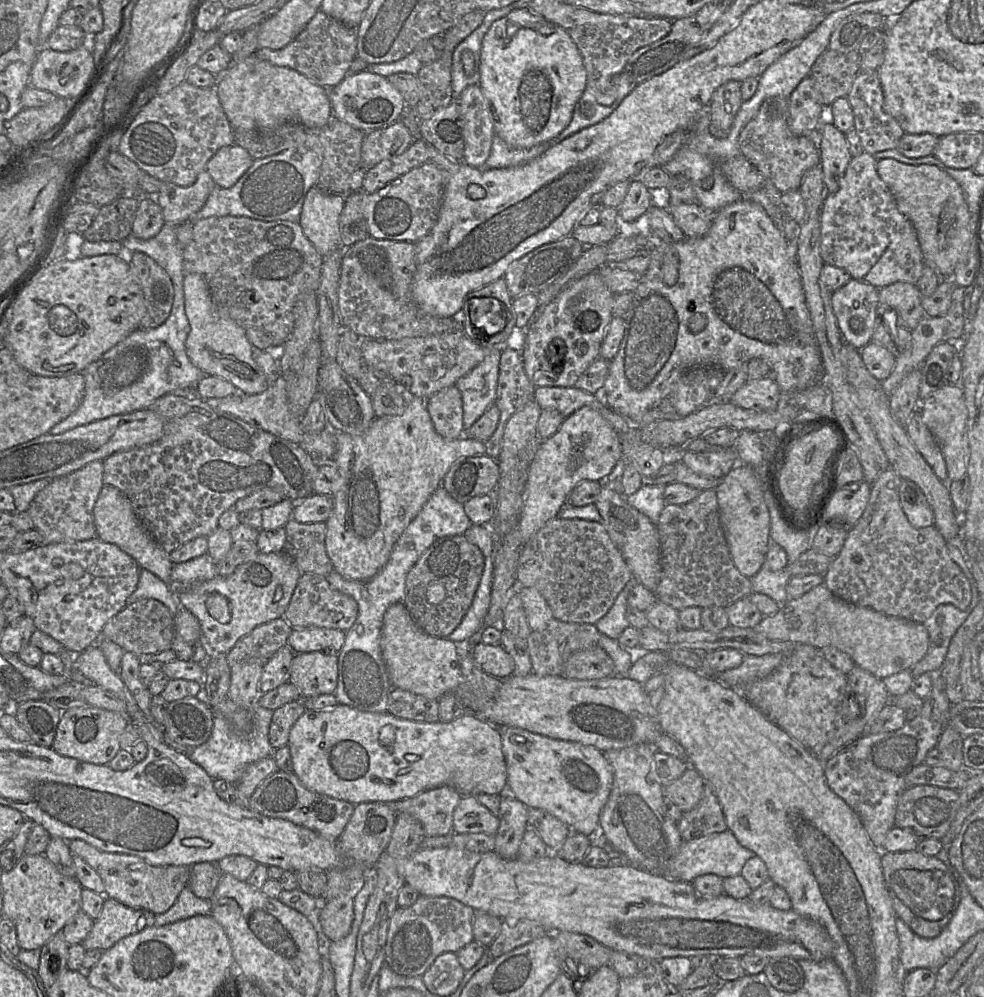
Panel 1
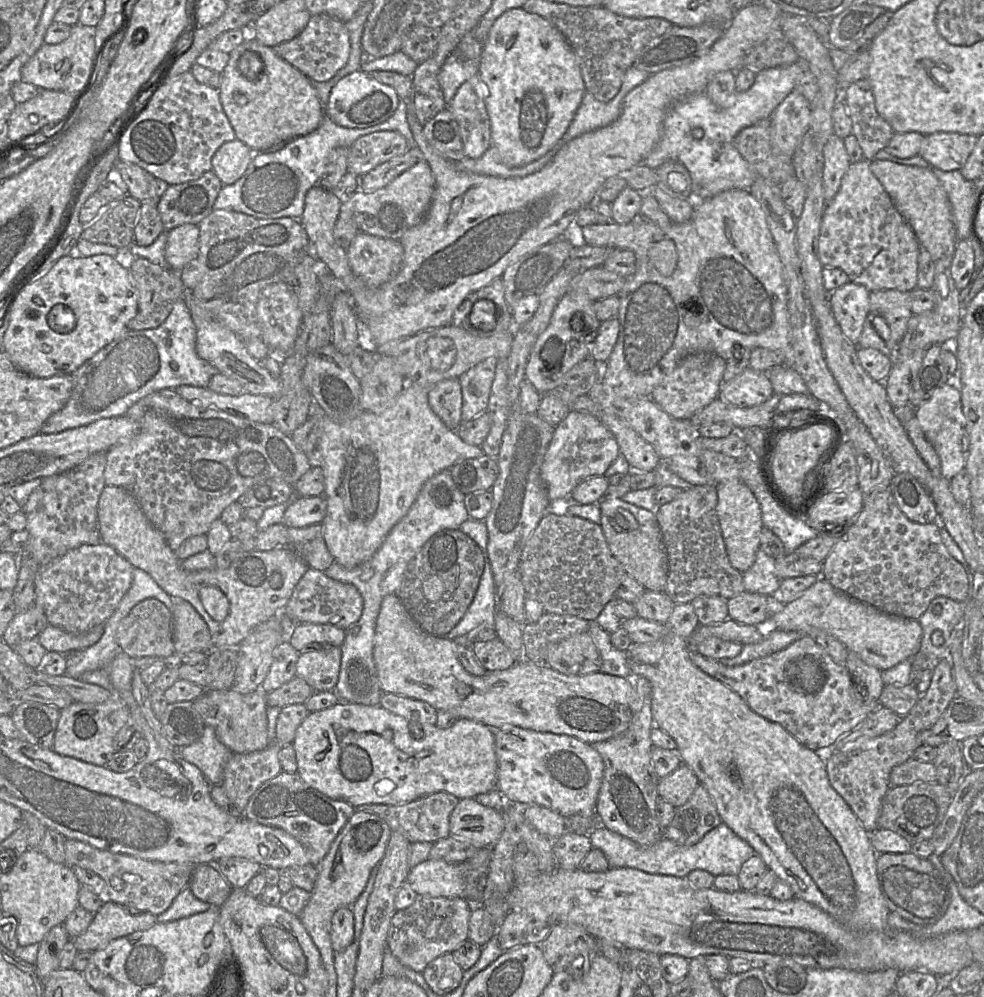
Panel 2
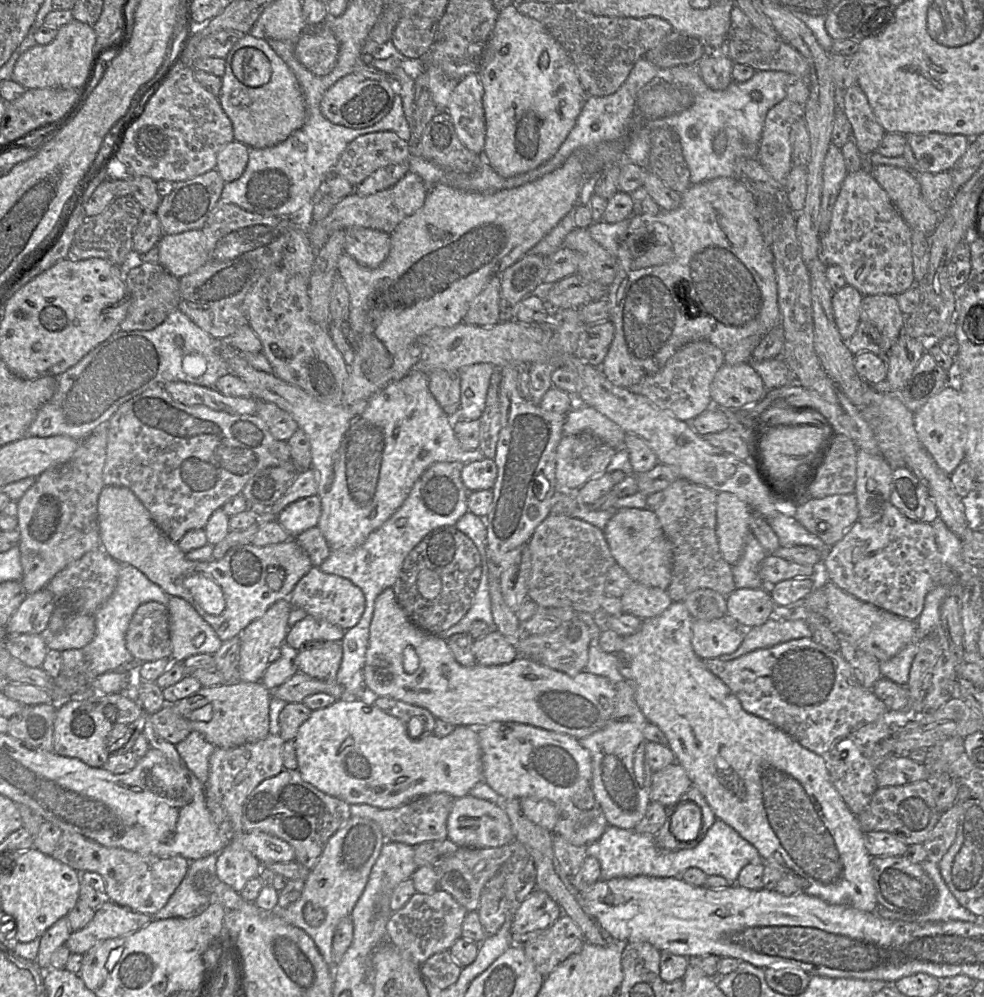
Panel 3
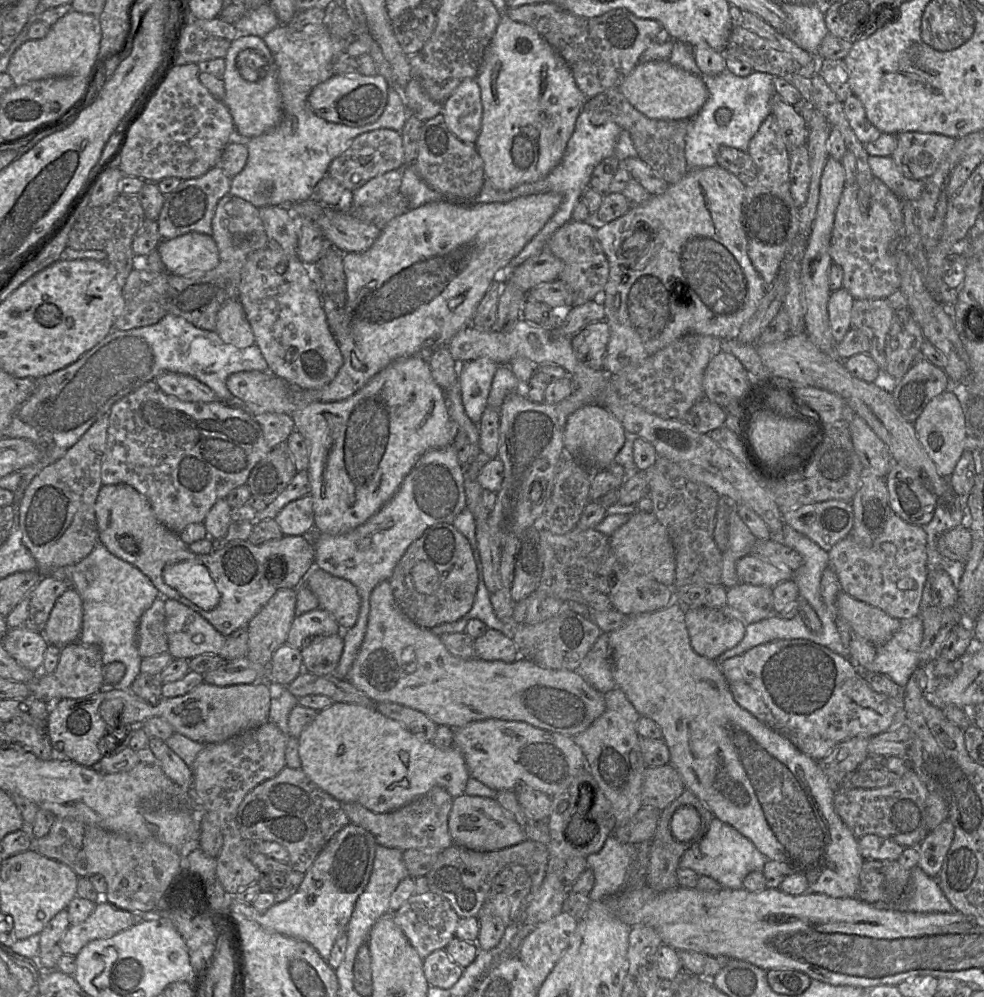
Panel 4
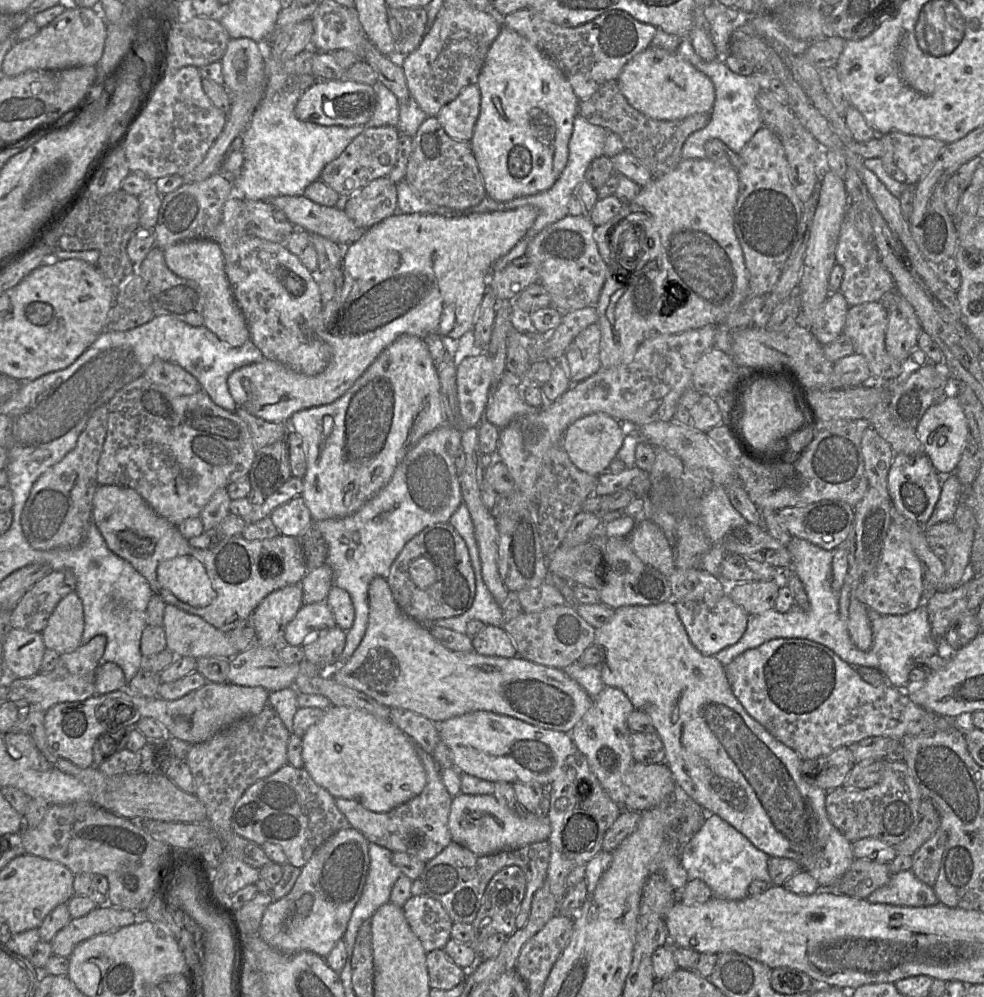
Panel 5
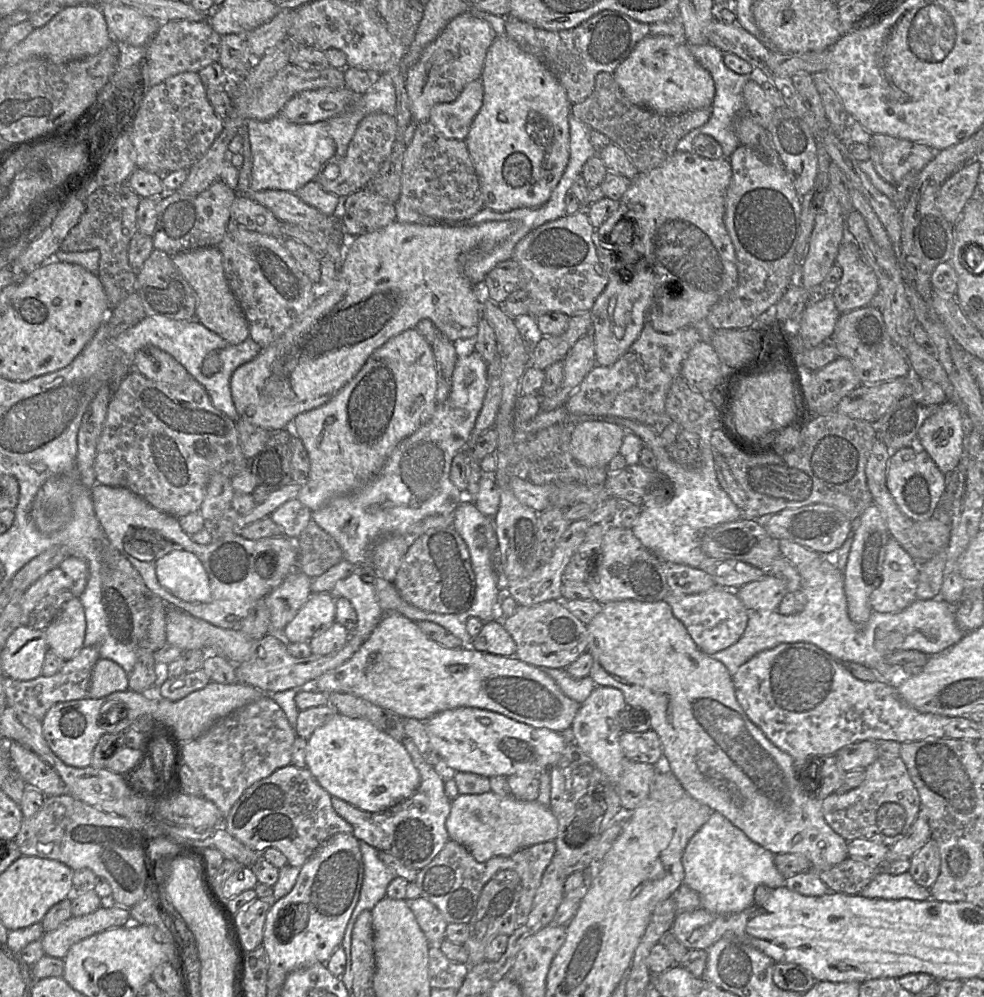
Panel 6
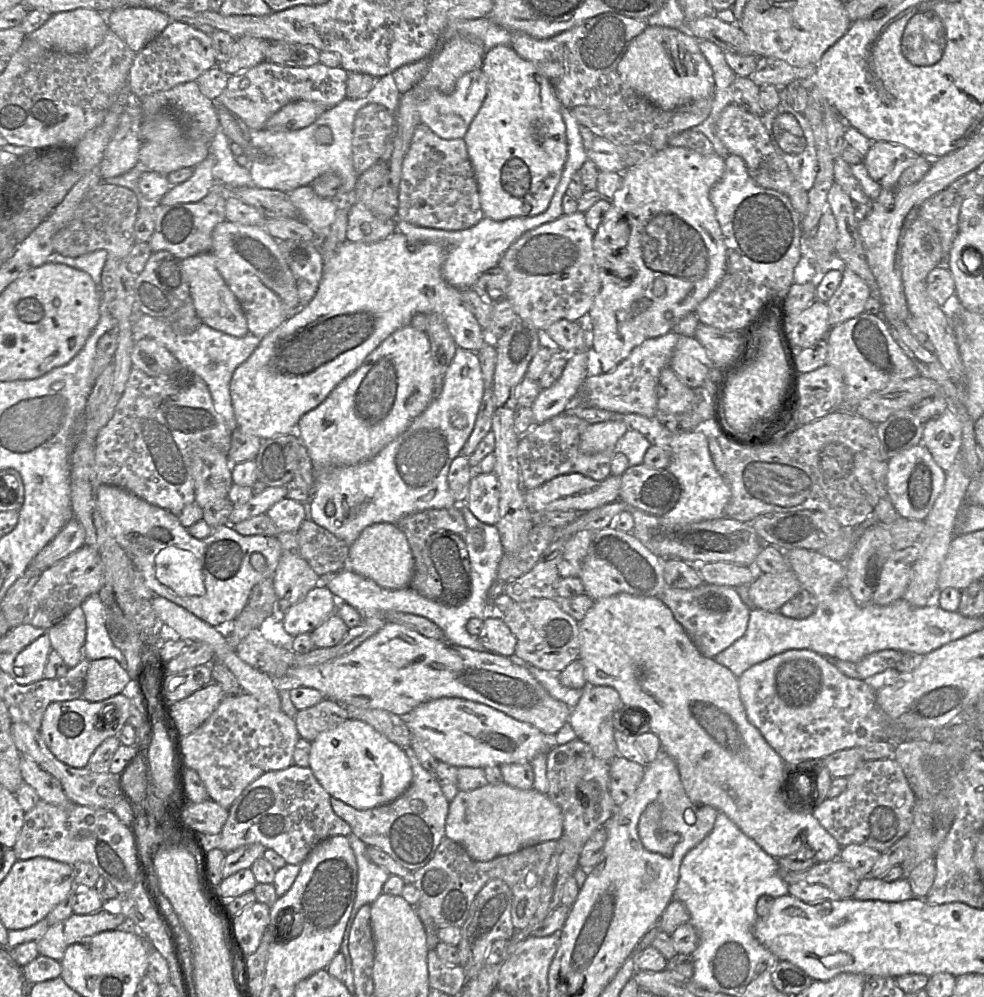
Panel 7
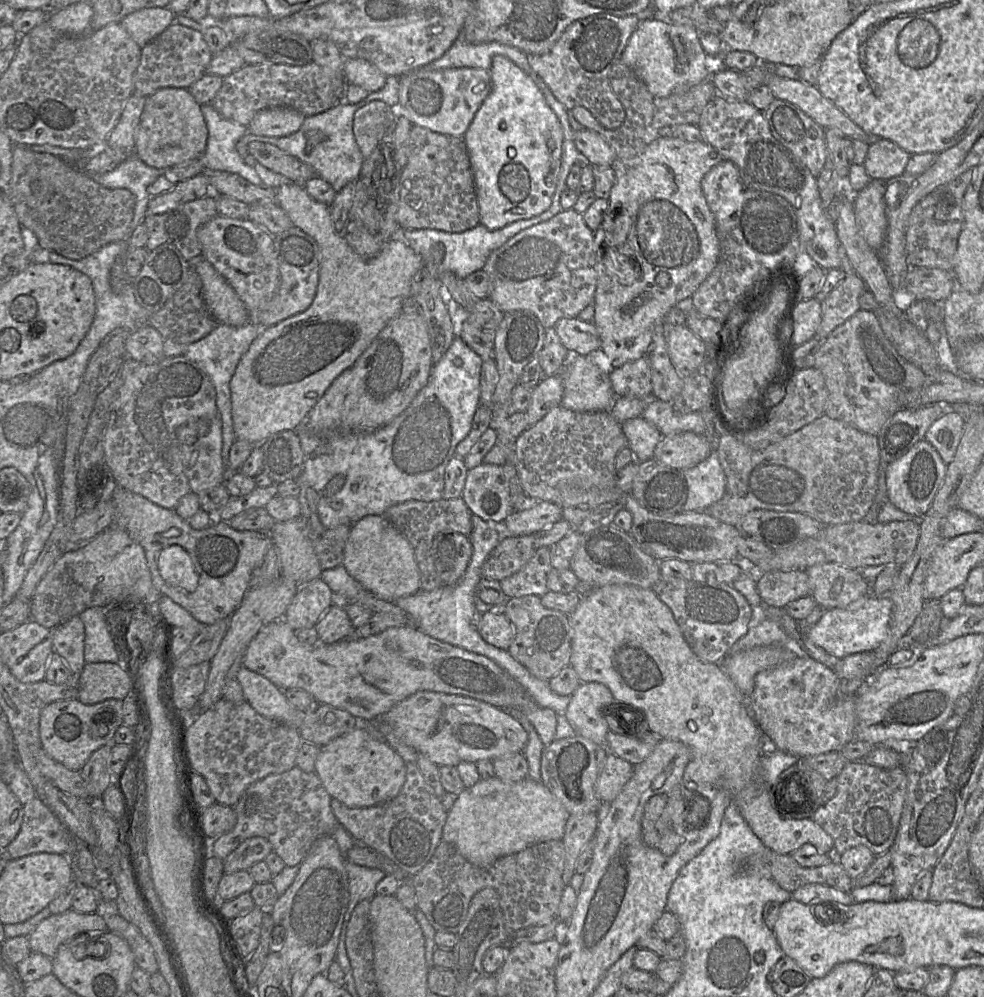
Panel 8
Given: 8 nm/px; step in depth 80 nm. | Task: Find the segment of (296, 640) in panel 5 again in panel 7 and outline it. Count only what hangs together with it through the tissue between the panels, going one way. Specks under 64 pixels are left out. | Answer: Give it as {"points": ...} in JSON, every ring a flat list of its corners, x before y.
{"points":[[317,585,282,614,284,630,293,637,312,633,336,611,337,603,327,586]]}

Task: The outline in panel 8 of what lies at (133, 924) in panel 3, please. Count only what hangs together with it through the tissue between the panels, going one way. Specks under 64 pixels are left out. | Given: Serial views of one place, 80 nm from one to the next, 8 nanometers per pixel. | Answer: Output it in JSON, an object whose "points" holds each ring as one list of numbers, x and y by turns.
{"points":[[69,909,61,914,50,915,25,937,28,937,32,952,43,954,53,960,61,944,91,931,108,931,102,914,84,914]]}

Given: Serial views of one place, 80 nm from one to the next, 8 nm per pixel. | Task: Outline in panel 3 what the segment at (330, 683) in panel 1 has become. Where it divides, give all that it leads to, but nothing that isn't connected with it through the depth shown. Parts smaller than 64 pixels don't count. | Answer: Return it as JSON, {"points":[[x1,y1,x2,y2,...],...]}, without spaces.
{"points":[[310,641,305,645,313,646,299,650,296,657,298,672,321,681,336,680,343,654,341,641]]}

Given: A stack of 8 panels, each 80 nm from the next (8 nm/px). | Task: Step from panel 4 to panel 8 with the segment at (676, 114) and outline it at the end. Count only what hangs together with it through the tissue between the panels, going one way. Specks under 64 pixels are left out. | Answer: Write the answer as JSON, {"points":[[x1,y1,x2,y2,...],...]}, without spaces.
{"points":[[656,19,641,20,620,57,635,76,655,96,666,97,710,79,710,57,700,45,697,31,687,25,675,25]]}

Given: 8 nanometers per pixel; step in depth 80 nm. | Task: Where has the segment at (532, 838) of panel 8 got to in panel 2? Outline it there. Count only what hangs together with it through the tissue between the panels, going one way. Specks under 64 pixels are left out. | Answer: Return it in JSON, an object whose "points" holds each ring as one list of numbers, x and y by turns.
{"points":[[474,798,460,799,449,823,450,835,469,842,477,849,492,847,505,827,502,811,484,806]]}

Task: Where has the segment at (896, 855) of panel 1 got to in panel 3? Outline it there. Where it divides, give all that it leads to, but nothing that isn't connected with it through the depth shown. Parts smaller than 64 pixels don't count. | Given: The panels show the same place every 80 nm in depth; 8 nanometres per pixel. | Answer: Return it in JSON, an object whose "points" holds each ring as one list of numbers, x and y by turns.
{"points":[[876,856,871,858,873,882,878,906,907,913,925,913,936,900,936,887,920,863,913,863,904,856]]}

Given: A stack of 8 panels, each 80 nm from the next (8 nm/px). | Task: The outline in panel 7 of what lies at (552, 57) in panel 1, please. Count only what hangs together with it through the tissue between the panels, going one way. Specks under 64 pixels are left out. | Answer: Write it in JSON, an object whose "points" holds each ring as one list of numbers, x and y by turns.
{"points":[[498,45,486,51,481,69,487,77,487,94,464,136,464,142,478,184,483,215,497,221,535,216,549,206,567,158,562,105,548,79,509,45]]}

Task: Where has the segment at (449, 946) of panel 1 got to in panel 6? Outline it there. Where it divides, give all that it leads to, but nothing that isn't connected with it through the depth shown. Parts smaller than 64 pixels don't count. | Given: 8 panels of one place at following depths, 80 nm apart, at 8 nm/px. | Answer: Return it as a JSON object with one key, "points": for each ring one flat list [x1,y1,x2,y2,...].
{"points":[[418,897,405,900,415,919,427,938,430,947,437,947,445,940,445,931,448,923,440,911,427,899]]}

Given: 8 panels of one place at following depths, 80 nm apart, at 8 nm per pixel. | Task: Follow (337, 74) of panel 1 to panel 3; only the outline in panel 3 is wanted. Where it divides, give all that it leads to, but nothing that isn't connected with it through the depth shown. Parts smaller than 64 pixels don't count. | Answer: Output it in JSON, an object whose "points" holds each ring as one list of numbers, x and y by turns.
{"points":[[324,24,309,26,296,40,295,56,309,71,318,76,329,74,335,67,339,44]]}

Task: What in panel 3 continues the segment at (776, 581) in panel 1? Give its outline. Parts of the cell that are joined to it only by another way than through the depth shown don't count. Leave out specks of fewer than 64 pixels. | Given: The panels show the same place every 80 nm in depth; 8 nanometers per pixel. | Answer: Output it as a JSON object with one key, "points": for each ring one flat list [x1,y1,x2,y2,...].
{"points":[[752,532,747,537,747,541,742,555,736,564,732,565,732,574,737,589,766,588,759,576,759,565,768,555,766,550,753,535]]}

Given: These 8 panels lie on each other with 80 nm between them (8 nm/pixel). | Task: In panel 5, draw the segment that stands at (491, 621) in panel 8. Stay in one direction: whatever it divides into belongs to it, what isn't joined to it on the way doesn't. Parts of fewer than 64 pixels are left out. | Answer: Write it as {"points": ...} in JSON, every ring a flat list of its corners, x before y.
{"points":[[487,625,472,639,474,651,484,656,513,658,517,656,514,642,503,627]]}

